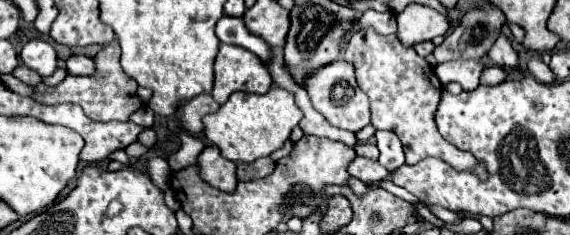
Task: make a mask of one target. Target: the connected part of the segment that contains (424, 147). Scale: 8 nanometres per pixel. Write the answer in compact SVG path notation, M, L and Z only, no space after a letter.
M361 29L349 39L343 59L355 65L357 83L369 95L371 123L377 129L393 131L401 139L407 165L415 165L423 157L439 157L455 169L475 169L479 177L487 177L483 165L479 165L471 153L455 149L439 135L433 115L439 105L441 83L433 73L425 75L425 59L419 57L413 47L405 47L397 35L385 37L375 33L375 29Z

